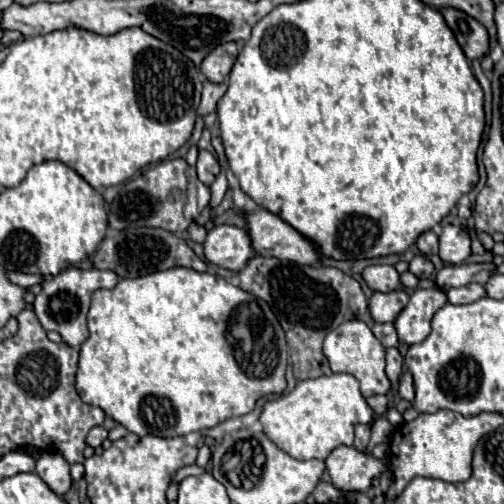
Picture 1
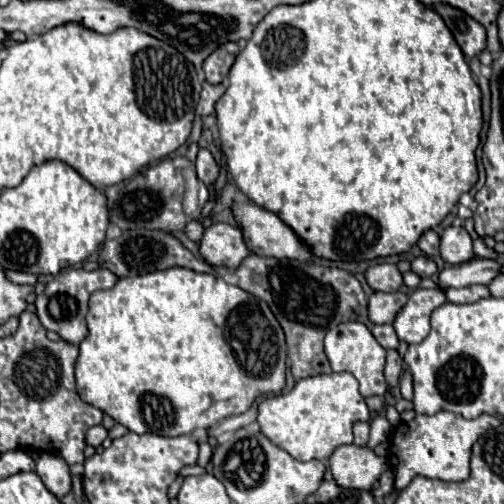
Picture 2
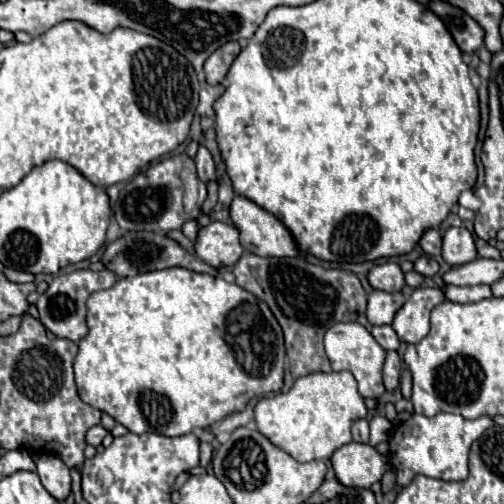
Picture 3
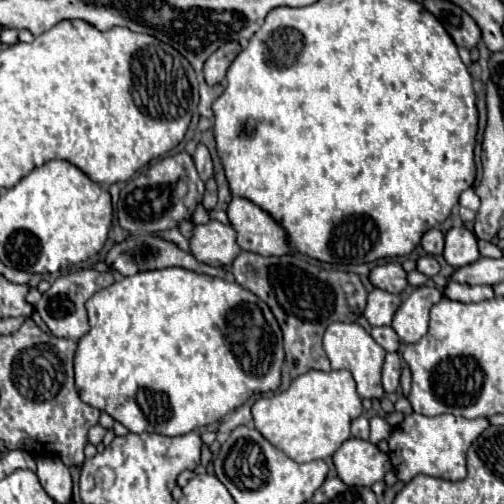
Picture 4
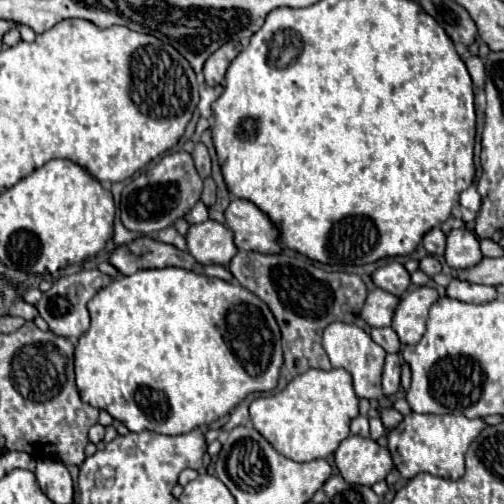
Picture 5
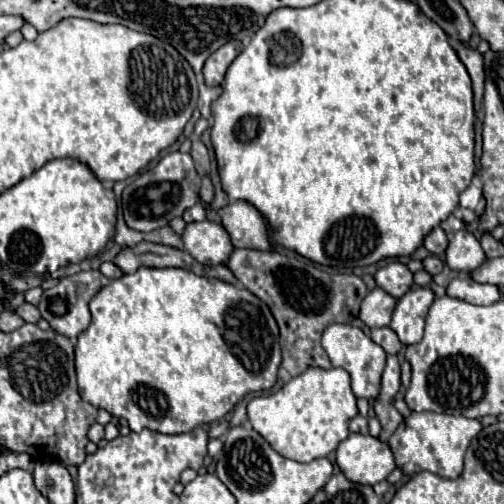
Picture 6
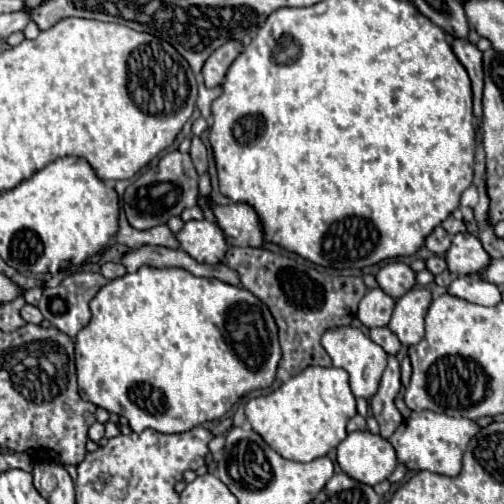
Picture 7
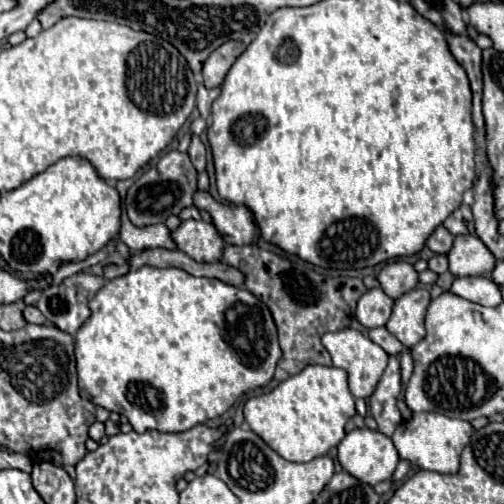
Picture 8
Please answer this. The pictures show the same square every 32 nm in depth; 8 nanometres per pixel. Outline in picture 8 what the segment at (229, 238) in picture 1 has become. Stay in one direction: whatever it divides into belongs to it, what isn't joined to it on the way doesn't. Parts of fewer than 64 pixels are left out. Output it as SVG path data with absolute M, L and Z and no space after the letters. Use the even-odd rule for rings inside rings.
M182 220L176 230L170 232L178 250L194 258L196 262L216 262L222 256L224 240L212 226L202 220Z

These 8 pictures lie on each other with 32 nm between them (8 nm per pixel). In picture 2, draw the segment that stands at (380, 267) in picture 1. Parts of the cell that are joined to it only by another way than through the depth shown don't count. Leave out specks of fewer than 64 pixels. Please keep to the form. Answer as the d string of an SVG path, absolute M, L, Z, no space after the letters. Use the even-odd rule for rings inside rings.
M376 264L366 270L366 280L374 290L396 292L402 288L402 274L396 264Z

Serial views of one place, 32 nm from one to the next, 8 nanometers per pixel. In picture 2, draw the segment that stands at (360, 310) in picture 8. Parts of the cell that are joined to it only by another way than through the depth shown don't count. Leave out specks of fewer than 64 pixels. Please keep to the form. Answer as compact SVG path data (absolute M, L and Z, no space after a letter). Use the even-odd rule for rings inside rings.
M374 292L368 298L368 318L374 324L392 324L398 310L406 304L404 292Z

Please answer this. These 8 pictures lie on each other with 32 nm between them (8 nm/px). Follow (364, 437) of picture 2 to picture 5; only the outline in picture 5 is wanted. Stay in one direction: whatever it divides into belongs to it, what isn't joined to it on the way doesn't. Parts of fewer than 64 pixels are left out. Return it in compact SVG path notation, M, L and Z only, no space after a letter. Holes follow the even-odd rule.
M356 416L350 424L350 432L358 434L358 436L368 436L368 418L364 416Z

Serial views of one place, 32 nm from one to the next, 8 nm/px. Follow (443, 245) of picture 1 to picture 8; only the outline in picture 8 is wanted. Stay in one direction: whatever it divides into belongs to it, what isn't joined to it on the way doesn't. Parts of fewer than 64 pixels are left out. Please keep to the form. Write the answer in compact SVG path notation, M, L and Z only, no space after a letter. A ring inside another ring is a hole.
M464 234L456 236L448 262L454 276L488 276L498 260L478 236Z

